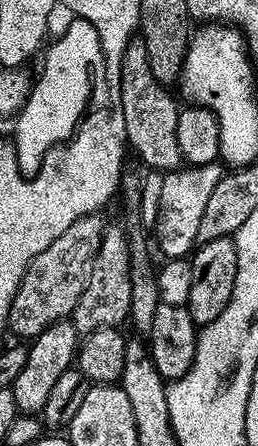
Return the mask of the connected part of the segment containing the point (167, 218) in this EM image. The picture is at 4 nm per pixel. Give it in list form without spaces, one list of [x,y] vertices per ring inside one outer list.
[[[216,163],[183,167],[162,174],[163,182],[159,185],[159,210],[155,213],[153,241],[160,245],[167,259],[186,258],[196,248],[197,230],[201,228],[201,219],[205,207],[209,204],[209,195],[213,195],[213,187],[221,183],[224,172],[224,166]]]

